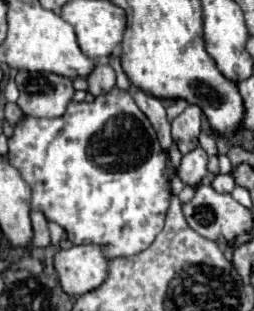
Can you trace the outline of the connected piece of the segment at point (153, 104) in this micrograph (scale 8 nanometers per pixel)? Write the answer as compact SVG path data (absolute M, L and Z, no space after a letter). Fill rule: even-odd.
M137 90L137 92L133 94L133 98L135 98L137 106L141 108L141 112L145 112L145 116L149 118L149 122L153 124L153 130L157 132L159 144L161 144L163 152L167 154L167 178L169 178L169 182L171 182L177 170L173 168L171 158L169 158L169 148L171 148L173 140L171 140L171 132L169 132L171 126L169 126L169 122L167 122L165 108L163 108L163 104L161 104L159 98L155 98L155 96L151 96L151 94L145 94L145 92L141 92L141 90Z

